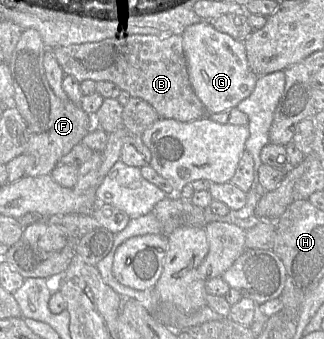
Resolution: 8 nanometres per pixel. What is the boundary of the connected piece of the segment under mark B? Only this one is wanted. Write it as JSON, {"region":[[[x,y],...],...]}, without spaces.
{"region":[[[122,35],[57,47],[52,51],[66,75],[73,76],[78,82],[113,82],[132,97],[148,102],[160,118],[191,122],[206,116],[206,110],[189,82],[182,35]]]}

